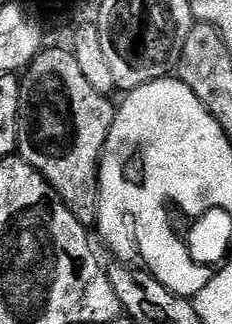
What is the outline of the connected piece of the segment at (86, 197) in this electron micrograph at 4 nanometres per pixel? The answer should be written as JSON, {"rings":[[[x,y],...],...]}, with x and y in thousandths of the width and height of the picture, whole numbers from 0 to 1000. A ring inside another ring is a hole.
{"rings":[[[194,148],[86,253],[78,481],[250,590],[358,694],[418,691],[431,642],[431,481],[448,472],[504,327],[457,287],[405,281],[353,231],[336,182],[289,148]],[[328,398],[328,410],[310,410]]]}

